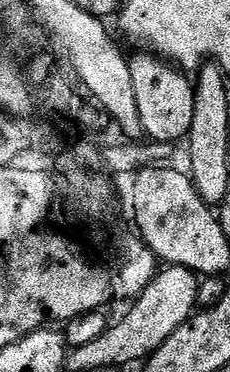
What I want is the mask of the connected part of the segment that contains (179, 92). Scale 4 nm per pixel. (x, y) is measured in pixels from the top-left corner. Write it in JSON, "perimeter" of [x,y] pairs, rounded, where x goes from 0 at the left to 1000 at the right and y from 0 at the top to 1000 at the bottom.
{"perimeter":[[[635,134],[600,145],[609,151],[574,148],[565,164],[578,245],[596,263],[596,296],[613,304],[613,339],[626,358],[661,379],[700,384],[761,387],[809,379],[822,339],[839,339],[843,223],[709,153]]]}

